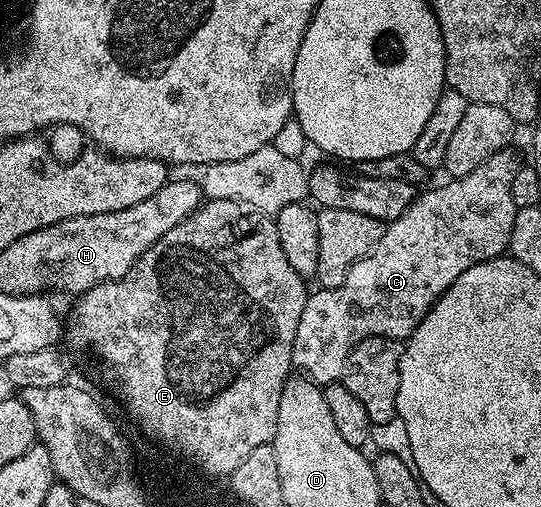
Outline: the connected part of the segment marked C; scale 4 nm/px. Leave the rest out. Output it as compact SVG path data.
M505 149L486 157L478 169L466 173L466 177L449 178L441 187L421 190L397 219L385 226L382 241L366 257L362 257L346 273L346 281L337 287L320 287L309 294L306 309L298 320L298 333L294 333L292 366L303 378L321 385L344 378L346 357L366 337L390 337L406 341L418 329L418 325L432 311L433 305L475 263L501 258L508 251L510 229L514 229L514 217L518 208L510 197L510 185L514 173L522 165L522 159Z

